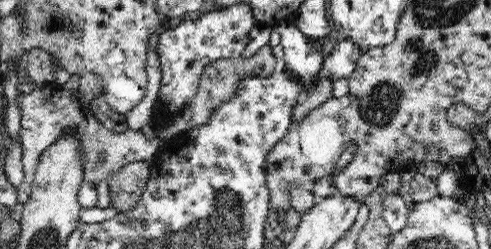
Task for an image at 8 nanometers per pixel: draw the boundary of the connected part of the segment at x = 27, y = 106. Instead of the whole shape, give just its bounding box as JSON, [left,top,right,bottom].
[17,73,164,207]

